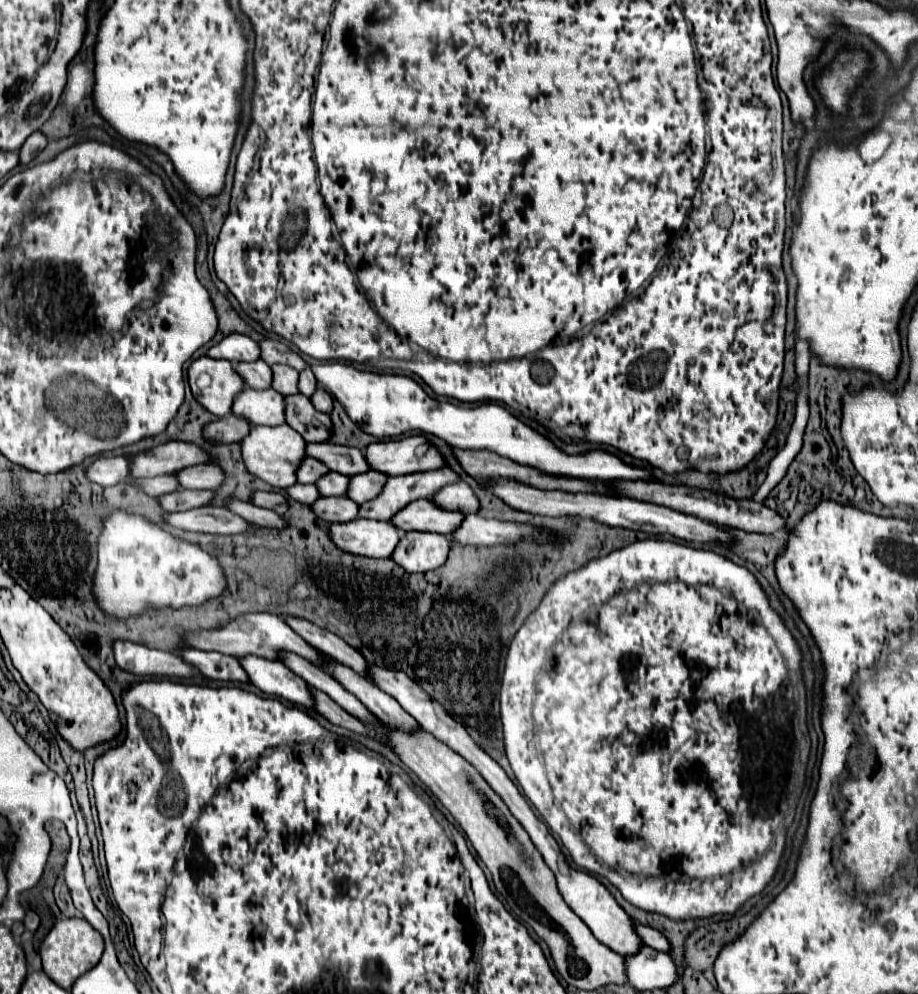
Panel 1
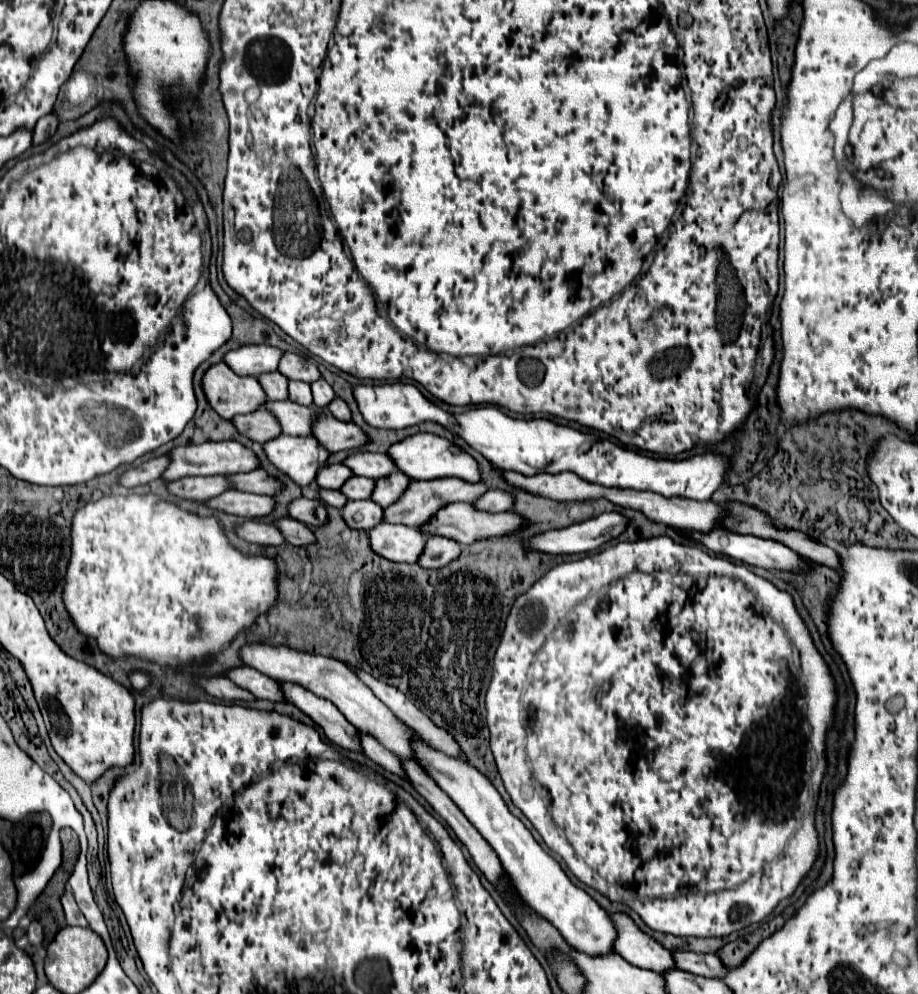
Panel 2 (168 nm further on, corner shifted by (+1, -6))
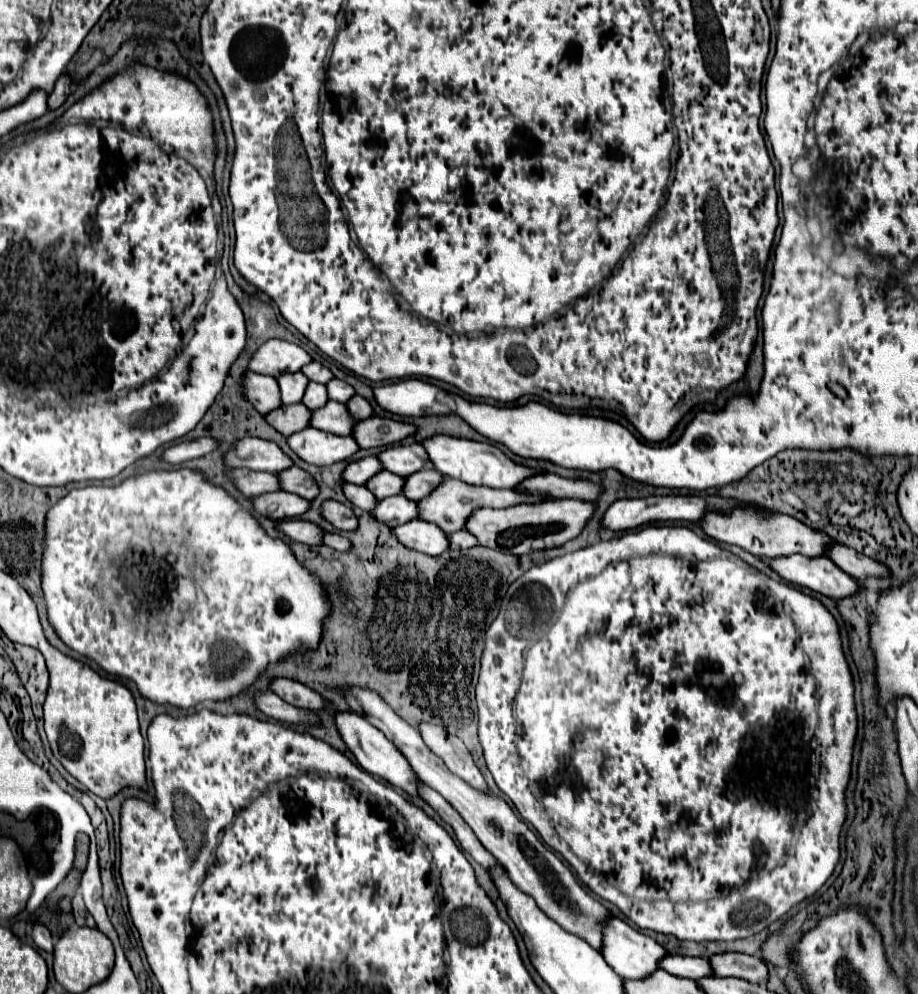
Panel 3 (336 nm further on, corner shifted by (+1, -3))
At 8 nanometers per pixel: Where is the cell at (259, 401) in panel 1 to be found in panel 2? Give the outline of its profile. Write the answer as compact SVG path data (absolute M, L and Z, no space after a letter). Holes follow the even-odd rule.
M267 400L261 408L267 412L273 412L273 416L277 416L277 422L281 424L281 432L289 436L309 436L315 416L319 412L327 412L325 408L315 410L301 404L293 404L291 400L285 400L285 402Z

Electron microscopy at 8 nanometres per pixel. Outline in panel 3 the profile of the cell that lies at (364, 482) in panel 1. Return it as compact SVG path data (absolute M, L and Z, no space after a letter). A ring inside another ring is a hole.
M423 469L407 477L403 495L413 501L421 501L421 497L427 497L429 493L433 493L433 489L437 489L437 485L441 485L443 479L445 475L437 473L437 469Z

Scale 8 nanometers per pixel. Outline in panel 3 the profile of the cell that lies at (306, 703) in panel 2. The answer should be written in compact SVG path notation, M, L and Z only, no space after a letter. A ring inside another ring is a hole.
M337 713L337 719L335 721L337 721L337 727L339 727L339 733L341 733L343 741L353 751L353 755L359 761L359 765L367 773L385 779L387 783L403 789L411 797L419 797L417 787L419 787L421 779L417 777L417 773L413 773L413 767L409 765L409 761L405 759L405 755L377 727L373 727L367 719L363 719L361 715L355 715L355 713Z

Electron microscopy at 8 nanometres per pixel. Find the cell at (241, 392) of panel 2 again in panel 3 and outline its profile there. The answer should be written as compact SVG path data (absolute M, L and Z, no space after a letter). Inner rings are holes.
M249 373L243 381L245 387L245 397L255 405L255 409L263 415L271 413L273 409L281 407L281 393L275 377L269 375L257 375Z

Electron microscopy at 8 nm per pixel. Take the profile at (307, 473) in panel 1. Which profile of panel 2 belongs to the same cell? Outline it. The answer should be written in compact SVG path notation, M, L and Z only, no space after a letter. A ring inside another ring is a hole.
M331 464L331 466L323 466L317 470L315 482L319 484L319 488L341 488L341 484L351 478L353 472L349 468L345 468L343 464Z

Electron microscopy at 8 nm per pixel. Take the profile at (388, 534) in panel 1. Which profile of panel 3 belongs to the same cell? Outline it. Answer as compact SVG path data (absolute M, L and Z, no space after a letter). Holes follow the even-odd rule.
M423 519L399 525L393 531L405 547L417 549L427 555L441 555L449 549L449 535L441 527Z

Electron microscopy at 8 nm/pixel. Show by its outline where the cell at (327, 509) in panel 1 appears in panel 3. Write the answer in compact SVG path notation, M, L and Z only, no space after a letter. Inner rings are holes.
M403 495L387 497L387 499L381 499L377 503L373 515L391 527L397 527L397 525L403 525L407 521L417 519L419 517L419 505L417 505L417 501L409 501Z

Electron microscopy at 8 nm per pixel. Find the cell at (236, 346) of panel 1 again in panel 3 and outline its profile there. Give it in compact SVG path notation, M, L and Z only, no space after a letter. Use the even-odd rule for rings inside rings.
M271 339L257 349L249 363L249 369L261 375L279 377L283 373L301 371L301 367L311 361L313 357L299 345L283 339Z

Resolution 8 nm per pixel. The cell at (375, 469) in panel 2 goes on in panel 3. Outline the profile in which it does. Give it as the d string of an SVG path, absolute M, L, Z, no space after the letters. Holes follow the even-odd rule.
M419 443L389 447L379 455L379 459L383 463L383 469L403 477L409 477L411 473L417 473L421 469L433 469L433 463L429 461L425 447L421 447Z

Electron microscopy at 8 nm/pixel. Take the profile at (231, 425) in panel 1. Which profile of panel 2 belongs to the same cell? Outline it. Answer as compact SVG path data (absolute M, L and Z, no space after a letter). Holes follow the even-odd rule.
M257 410L245 416L235 416L231 422L235 424L237 432L241 432L245 438L259 444L265 444L267 440L281 434L279 422L265 410Z

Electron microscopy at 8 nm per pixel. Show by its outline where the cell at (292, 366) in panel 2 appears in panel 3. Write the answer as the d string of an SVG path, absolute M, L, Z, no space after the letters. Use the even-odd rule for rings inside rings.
M317 361L305 365L301 371L305 371L305 375L309 375L309 379L311 379L311 381L317 381L317 383L327 383L329 379L335 377L325 365L321 365L321 363L317 363Z

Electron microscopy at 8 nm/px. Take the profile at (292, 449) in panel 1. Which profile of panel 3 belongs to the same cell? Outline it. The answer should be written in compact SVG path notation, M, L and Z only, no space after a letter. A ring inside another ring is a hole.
M313 427L291 435L289 445L301 459L313 465L333 465L359 451L359 445L353 437L339 437Z

